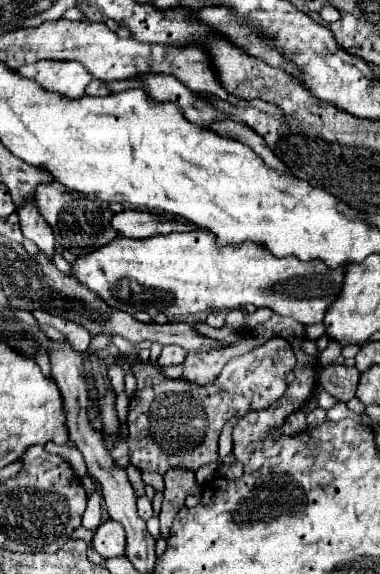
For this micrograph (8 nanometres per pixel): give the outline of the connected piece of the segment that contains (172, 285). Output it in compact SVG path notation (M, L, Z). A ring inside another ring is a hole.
M195 229L195 231L185 231L185 233L155 235L155 237L149 237L149 239L127 239L127 237L119 237L111 245L105 245L103 249L97 249L97 251L85 255L85 257L79 257L73 263L73 277L79 283L83 283L85 287L89 287L91 291L95 291L107 305L111 305L115 309L123 309L127 313L147 311L151 317L155 317L157 313L163 313L167 317L181 317L185 313L217 311L217 309L237 309L241 305L249 305L251 303L255 307L269 307L269 309L273 309L279 315L293 317L295 321L299 321L303 325L315 325L315 323L323 323L323 317L327 313L327 309L339 297L339 293L343 289L345 267L347 265L339 265L339 269L327 269L327 265L323 265L323 261L299 261L297 257L275 257L273 253L267 253L267 249L263 249L263 245L255 245L255 241L245 241L243 245L215 245L215 237L211 237L211 233L207 233L205 229Z

